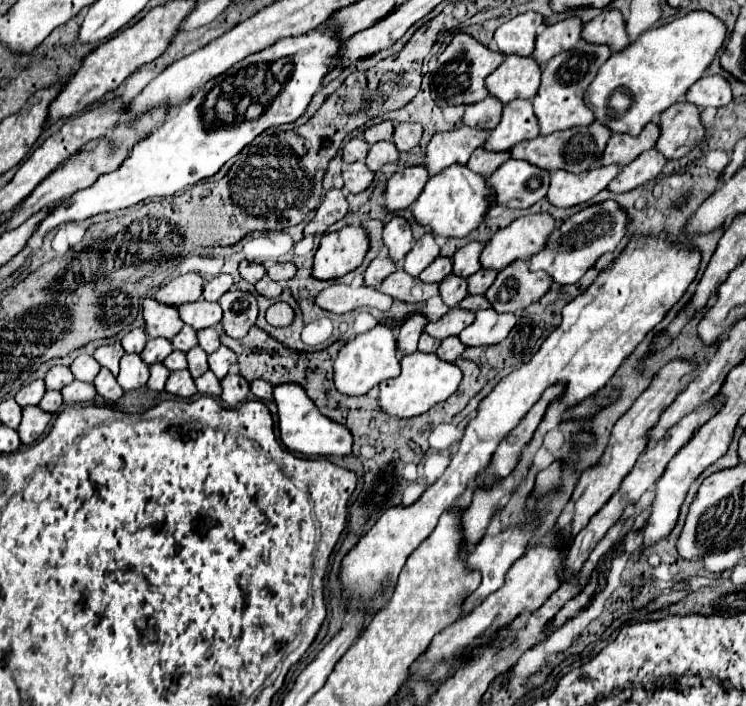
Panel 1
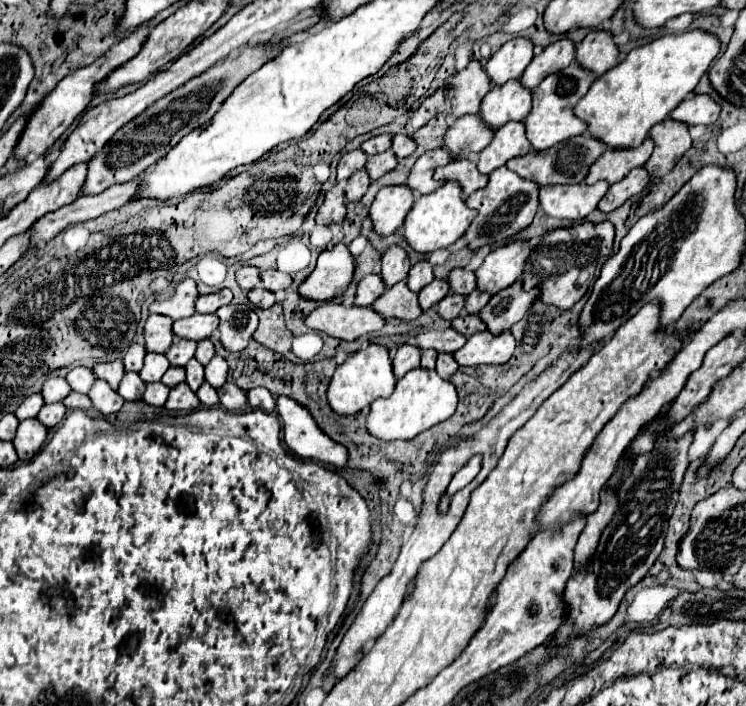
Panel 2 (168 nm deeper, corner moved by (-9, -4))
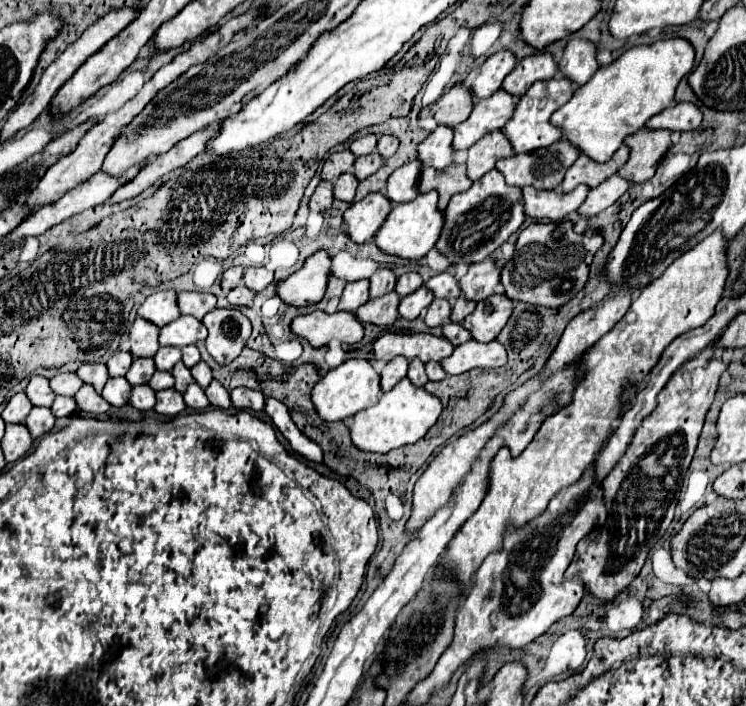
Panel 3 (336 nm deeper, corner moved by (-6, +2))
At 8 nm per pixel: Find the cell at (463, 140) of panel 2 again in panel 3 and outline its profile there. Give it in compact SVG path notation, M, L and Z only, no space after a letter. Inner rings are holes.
M439 125L419 147L417 147L417 159L423 167L433 169L445 169L453 163L453 129Z

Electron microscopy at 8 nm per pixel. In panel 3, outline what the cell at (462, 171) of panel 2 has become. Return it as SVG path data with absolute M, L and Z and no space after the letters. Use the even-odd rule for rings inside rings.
M449 165L443 171L435 171L433 167L425 167L421 171L417 191L429 193L431 189L435 189L439 193L439 207L437 209L443 211L455 193L463 193L469 187L471 187L471 181L465 175L465 165Z

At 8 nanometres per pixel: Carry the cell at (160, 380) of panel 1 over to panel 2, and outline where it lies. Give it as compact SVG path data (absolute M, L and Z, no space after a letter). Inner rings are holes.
M156 381L156 383L150 383L146 387L146 393L144 393L144 401L150 403L150 405L156 405L156 407L162 407L168 399L168 391L170 387L164 387L162 381Z

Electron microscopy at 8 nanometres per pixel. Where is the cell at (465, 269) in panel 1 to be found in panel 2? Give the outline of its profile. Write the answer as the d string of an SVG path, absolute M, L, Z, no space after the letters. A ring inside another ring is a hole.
M456 267L450 271L448 275L448 281L450 281L450 289L454 293L462 293L462 295L468 295L476 289L476 275L474 271L466 271L464 267Z

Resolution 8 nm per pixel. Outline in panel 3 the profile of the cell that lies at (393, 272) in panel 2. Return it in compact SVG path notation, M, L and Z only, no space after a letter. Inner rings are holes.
M381 267L377 269L371 277L369 277L369 299L377 299L377 297L383 297L385 293L391 293L395 289L395 275L393 271L389 271L387 267Z

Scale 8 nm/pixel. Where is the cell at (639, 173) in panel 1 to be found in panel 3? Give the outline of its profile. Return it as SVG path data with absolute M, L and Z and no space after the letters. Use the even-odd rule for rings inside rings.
M613 175L609 179L605 179L599 187L591 189L587 199L583 201L583 205L577 209L579 215L583 217L591 217L591 215L599 215L603 209L611 207L625 191L629 189L629 181L625 181L619 175Z

